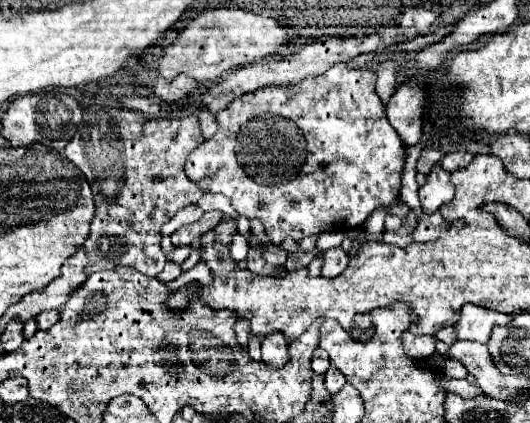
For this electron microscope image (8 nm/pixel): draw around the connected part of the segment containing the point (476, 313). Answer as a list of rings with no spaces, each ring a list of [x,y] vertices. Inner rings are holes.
[[[467,303],[461,309],[461,317],[455,325],[457,341],[477,341],[487,343],[487,335],[491,333],[491,327],[505,325],[511,321],[511,315],[489,311],[483,307],[477,307],[473,303]]]

